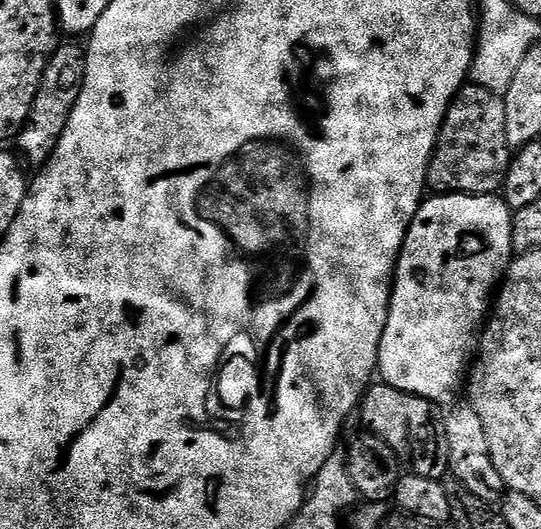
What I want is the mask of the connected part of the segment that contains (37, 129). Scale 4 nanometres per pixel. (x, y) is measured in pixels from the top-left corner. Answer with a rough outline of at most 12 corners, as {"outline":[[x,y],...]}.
{"outline":[[50,57],[18,136],[29,168],[48,162],[82,93],[88,57]]}

